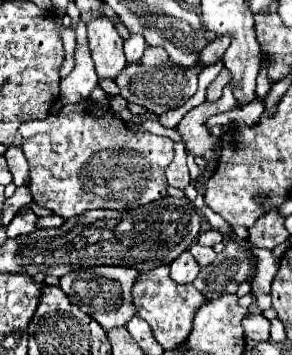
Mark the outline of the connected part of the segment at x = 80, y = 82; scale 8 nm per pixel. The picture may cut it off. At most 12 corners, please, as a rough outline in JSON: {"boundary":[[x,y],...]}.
{"boundary":[[77,22],[75,68],[61,80],[63,104],[89,98],[97,72],[89,56],[87,30]]}

